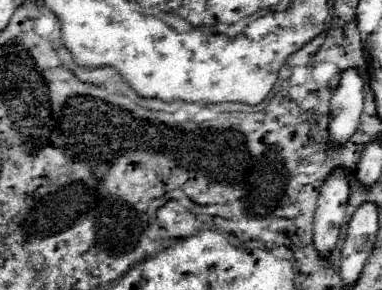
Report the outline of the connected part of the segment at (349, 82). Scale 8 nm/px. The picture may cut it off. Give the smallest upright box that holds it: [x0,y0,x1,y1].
[329,69,363,145]

